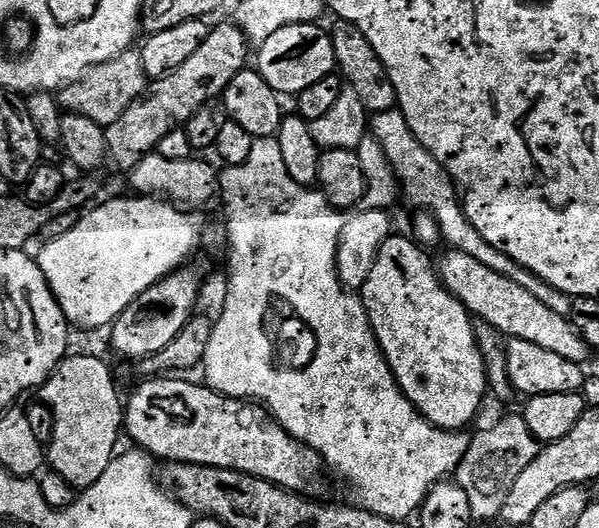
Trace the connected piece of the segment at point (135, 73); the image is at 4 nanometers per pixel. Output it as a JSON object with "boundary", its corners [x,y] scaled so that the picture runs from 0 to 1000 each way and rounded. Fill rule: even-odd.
{"boundary":[[[229,97],[202,100],[170,123],[152,127],[142,144],[110,161],[98,176],[98,197],[109,214],[154,225],[160,237],[182,239],[225,195],[245,167],[245,148],[235,125],[235,102]]]}

